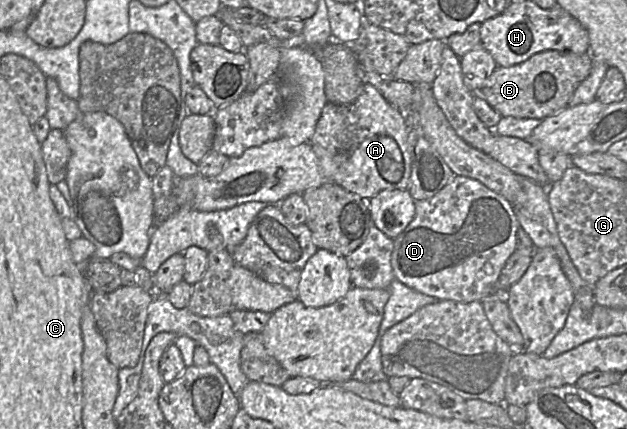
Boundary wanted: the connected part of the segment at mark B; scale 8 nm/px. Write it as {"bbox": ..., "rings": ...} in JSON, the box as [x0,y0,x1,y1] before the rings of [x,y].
{"bbox":[479,50,593,119],"rings":[[[544,50],[524,62],[497,67],[479,90],[488,104],[502,117],[545,119],[569,106],[571,97],[593,67],[589,53]]]}

